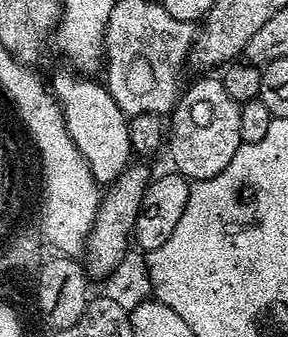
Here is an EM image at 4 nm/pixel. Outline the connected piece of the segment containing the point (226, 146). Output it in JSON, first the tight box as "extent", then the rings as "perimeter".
{"extent":[168,76,243,183],"perimeter":[[[217,76],[202,77],[195,85],[187,89],[185,86],[168,117],[168,149],[169,145],[173,168],[194,183],[213,181],[220,171],[224,171],[224,167],[228,167],[228,163],[232,163],[232,155],[236,155],[238,148],[243,145],[240,139],[240,105],[232,99],[232,95],[228,95],[228,91],[224,91]]]}

